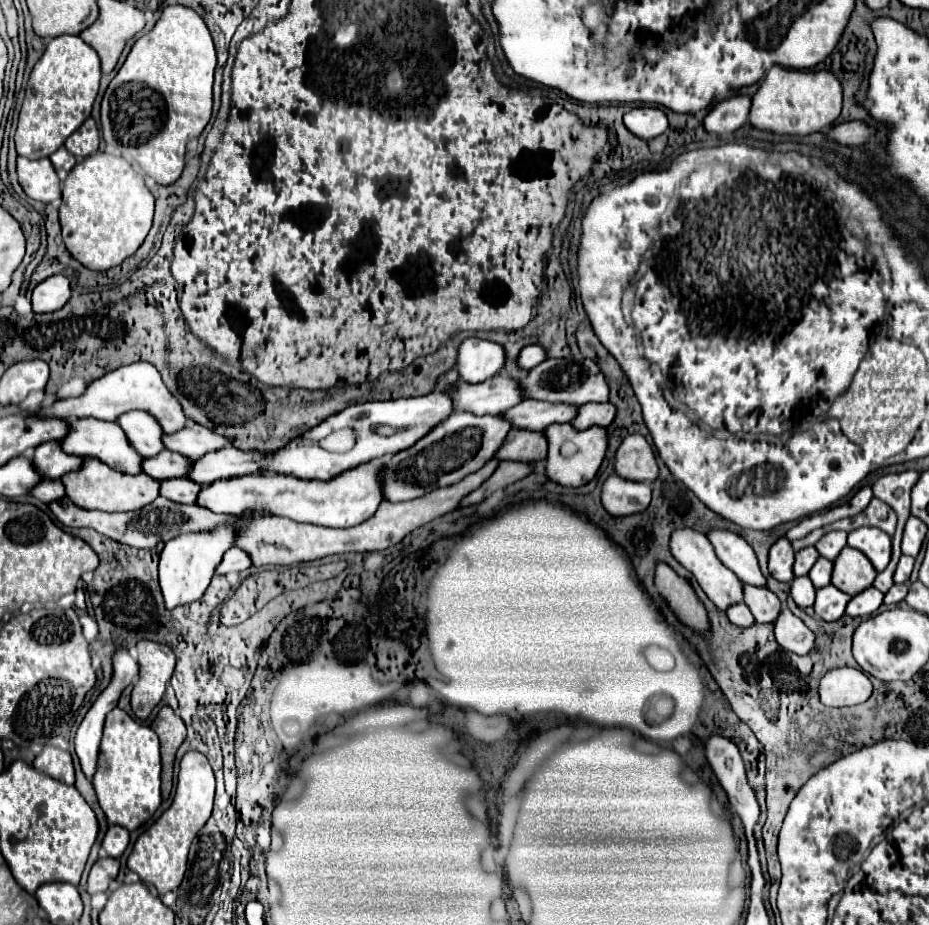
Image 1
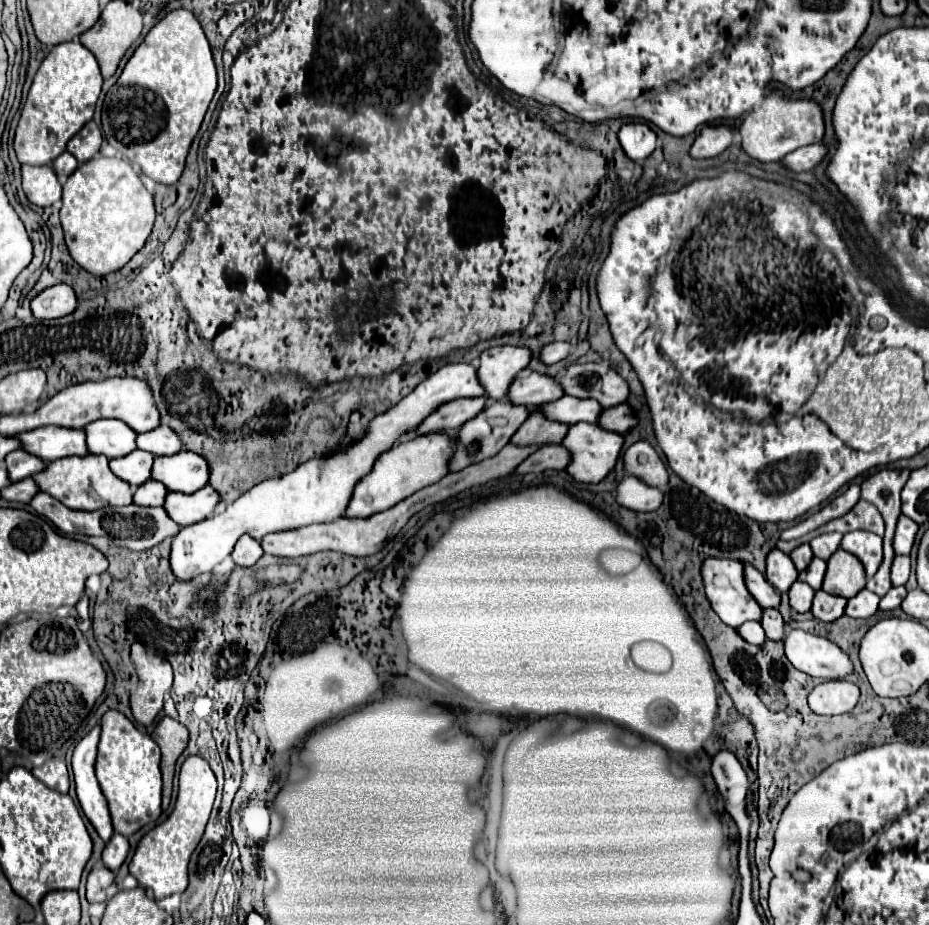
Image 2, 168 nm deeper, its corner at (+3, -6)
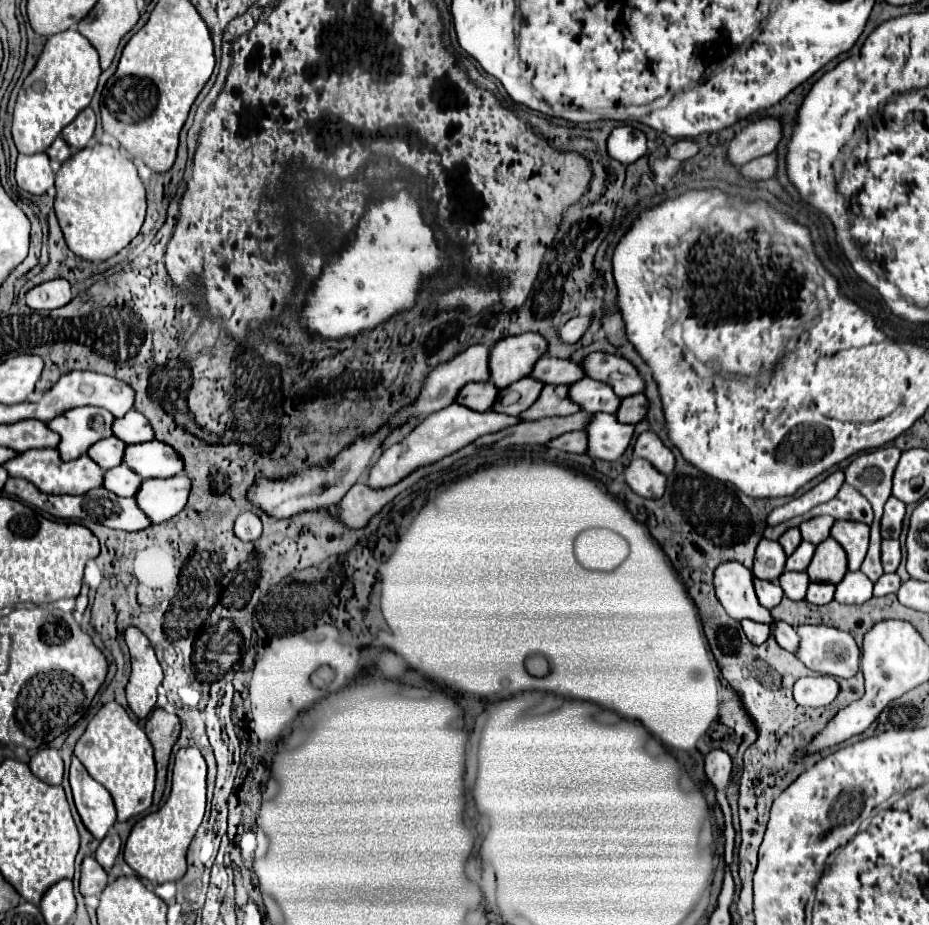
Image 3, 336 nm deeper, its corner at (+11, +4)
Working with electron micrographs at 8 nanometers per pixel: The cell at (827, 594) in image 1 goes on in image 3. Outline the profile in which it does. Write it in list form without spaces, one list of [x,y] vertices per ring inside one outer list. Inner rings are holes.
[[[810,583],[806,601],[814,605],[826,605],[834,599],[834,585],[832,583]]]

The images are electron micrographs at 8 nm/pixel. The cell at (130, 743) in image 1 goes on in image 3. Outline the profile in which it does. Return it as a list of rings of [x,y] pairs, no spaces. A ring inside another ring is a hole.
[[[110,701],[92,717],[84,735],[76,743],[74,755],[86,767],[90,777],[110,791],[118,811],[118,821],[128,821],[130,817],[140,815],[152,805],[156,775],[152,745],[144,729],[130,719],[122,705]]]

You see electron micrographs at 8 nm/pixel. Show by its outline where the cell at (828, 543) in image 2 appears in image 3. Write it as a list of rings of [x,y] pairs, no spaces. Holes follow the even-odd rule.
[[[820,515],[820,517],[812,517],[808,521],[800,523],[800,531],[802,531],[802,539],[810,541],[812,545],[822,543],[824,539],[830,537],[830,527],[832,527],[834,519],[830,515]]]

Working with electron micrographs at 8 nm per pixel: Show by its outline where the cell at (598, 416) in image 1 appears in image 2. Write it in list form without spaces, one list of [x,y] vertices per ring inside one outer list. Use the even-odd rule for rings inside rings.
[[[626,403],[604,409],[598,419],[598,427],[614,431],[614,433],[626,433],[634,423],[636,423],[636,419],[632,415],[632,409]]]

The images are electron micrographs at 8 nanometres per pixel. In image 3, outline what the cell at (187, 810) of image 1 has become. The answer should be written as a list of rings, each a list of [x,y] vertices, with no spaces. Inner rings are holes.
[[[184,747],[176,753],[172,791],[158,813],[140,819],[126,841],[124,861],[154,887],[166,881],[178,881],[186,873],[186,849],[202,823],[206,809],[206,761],[196,747]]]

